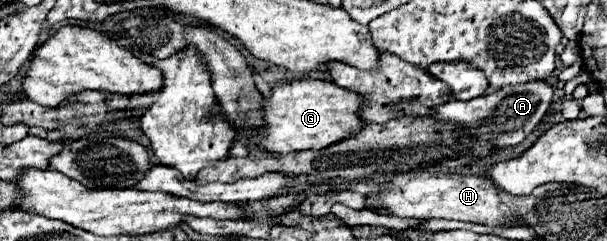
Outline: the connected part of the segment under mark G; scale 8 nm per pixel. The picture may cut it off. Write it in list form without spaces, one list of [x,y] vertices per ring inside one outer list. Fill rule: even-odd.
[[[293,80],[275,88],[271,98],[265,100],[265,130],[267,136],[261,140],[267,152],[289,154],[301,150],[321,150],[345,136],[353,136],[363,126],[359,118],[359,108],[363,106],[363,96],[345,90],[333,82],[323,80]]]

